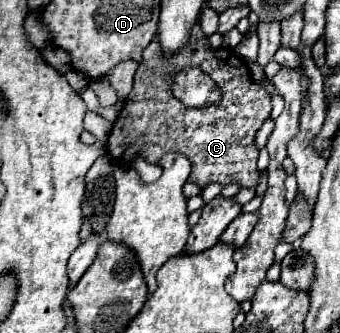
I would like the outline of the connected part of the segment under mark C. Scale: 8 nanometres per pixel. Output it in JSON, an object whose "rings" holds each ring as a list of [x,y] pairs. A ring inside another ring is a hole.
{"rings":[[[196,25],[192,29],[190,41],[178,50],[170,63],[160,59],[160,45],[156,39],[144,49],[130,97],[126,97],[124,109],[114,121],[112,133],[108,137],[108,153],[118,165],[124,167],[132,165],[136,157],[156,163],[166,153],[182,153],[192,163],[188,181],[202,189],[212,183],[222,187],[230,183],[240,183],[240,187],[256,187],[260,173],[256,171],[258,149],[254,145],[254,135],[262,121],[270,117],[270,111],[270,95],[250,77],[248,63],[242,61],[234,51],[223,47],[212,49],[208,37]],[[166,65],[174,69],[172,75],[164,71]],[[190,65],[202,67],[204,73],[208,73],[220,85],[224,101],[218,107],[188,109],[172,95],[176,73]]]}

